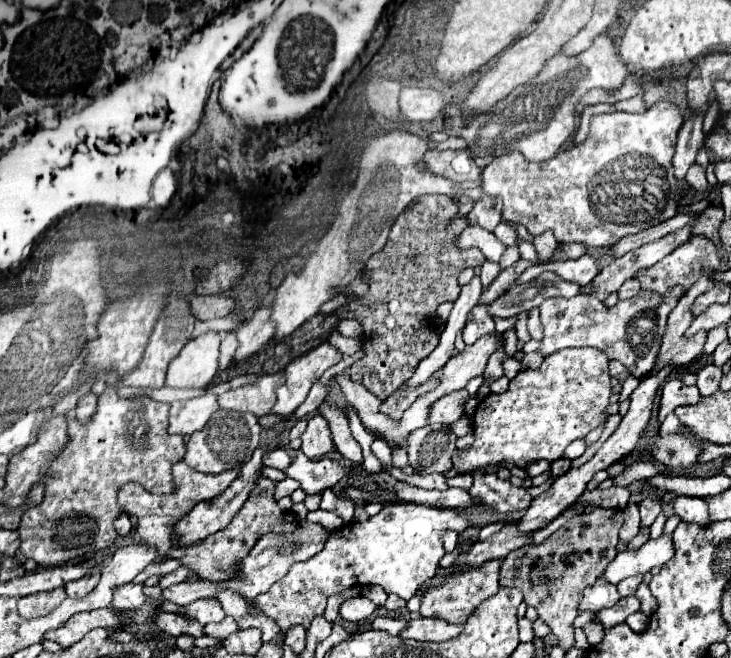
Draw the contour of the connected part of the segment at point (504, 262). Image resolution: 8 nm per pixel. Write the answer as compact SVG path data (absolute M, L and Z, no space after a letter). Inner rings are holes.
M514 244L514 246L510 246L504 254L502 254L502 260L498 262L500 264L500 268L508 268L508 266L512 266L514 262L518 262L520 260L520 254L518 254L518 246Z

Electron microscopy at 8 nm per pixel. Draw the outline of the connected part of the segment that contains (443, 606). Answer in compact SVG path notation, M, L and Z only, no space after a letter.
M486 560L486 564L478 568L462 568L454 570L448 578L444 578L438 586L428 586L428 590L422 594L420 604L420 616L424 618L442 618L452 624L464 624L466 618L474 612L474 608L494 596L500 588L498 584L498 572L500 572L500 560Z

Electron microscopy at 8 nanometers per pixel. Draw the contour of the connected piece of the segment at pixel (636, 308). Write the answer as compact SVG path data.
M674 288L666 296L658 296L654 292L638 294L630 300L620 300L616 306L606 308L598 298L578 294L574 298L546 298L540 304L540 320L544 324L544 340L530 340L524 344L522 352L540 350L544 356L558 352L562 348L582 348L594 346L602 350L610 360L622 362L634 378L648 374L656 362L656 354L660 350L662 334L666 330L668 314L680 300L682 290Z

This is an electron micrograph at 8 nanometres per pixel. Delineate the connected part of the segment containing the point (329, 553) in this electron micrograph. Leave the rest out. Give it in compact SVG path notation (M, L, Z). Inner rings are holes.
M388 504L380 514L366 522L350 522L346 528L332 532L324 550L306 562L298 562L290 572L258 596L256 606L282 628L282 640L292 626L308 628L310 622L322 616L326 598L350 586L382 586L386 594L396 594L404 600L416 596L426 580L436 574L440 558L446 554L440 532L462 532L470 526L466 512L450 512L420 504Z

